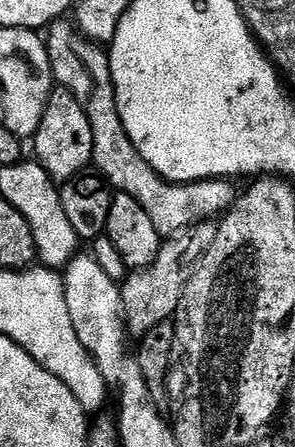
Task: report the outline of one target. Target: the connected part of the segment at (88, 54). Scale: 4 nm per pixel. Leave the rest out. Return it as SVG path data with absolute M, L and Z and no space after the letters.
M63 18L49 25L50 36L47 35L45 41L50 55L50 65L54 71L55 81L61 87L67 88L80 102L80 106L84 106L84 114L88 114L88 126L92 126L92 146L94 147L92 164L109 182L111 189L115 193L128 194L136 202L140 202L140 206L144 206L148 218L152 218L156 230L164 238L173 238L179 232L185 232L186 229L194 227L195 224L213 221L229 212L236 201L236 191L234 192L233 186L230 185L233 183L229 179L215 178L198 180L194 184L171 184L169 180L164 180L160 174L156 174L156 170L152 170L152 166L148 166L148 162L144 162L144 158L140 158L136 146L132 146L132 138L128 138L128 134L124 130L124 122L120 118L120 110L116 106L116 94L107 49L87 39L71 21L71 25L68 21L69 19Z

